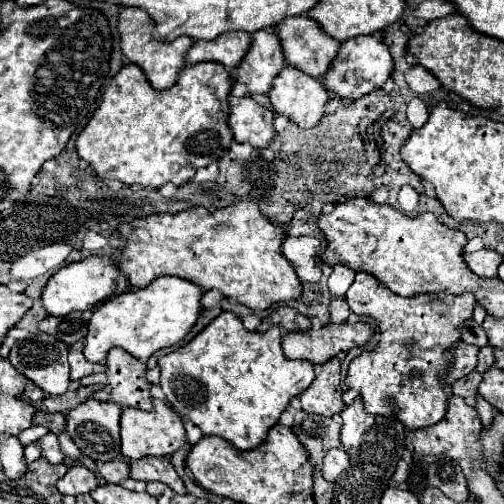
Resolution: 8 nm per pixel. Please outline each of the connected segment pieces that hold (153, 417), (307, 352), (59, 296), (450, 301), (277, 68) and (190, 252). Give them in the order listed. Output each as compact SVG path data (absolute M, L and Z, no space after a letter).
M154 399L154 411L150 413L126 407L120 415L120 429L122 429L122 455L128 459L142 459L148 455L154 457L172 455L186 443L182 419L160 399Z
M328 323L322 329L288 333L282 339L286 359L306 359L314 365L322 365L336 357L340 351L364 347L374 335L368 323Z
M90 255L78 263L70 263L60 271L56 271L44 287L42 301L48 315L68 315L72 311L94 309L106 297L112 297L114 293L116 295L124 293L128 285L130 285L128 277L118 269L118 265L112 259L102 255Z
M356 273L354 283L346 291L346 301L350 303L352 313L376 319L380 327L380 345L370 351L362 353L360 357L350 361L348 367L348 387L358 389L366 411L370 415L384 415L384 417L398 417L408 431L422 429L438 423L446 415L448 405L448 391L446 383L440 379L452 365L452 349L460 341L460 325L472 317L474 313L474 295L466 293L460 297L446 295L446 299L438 295L416 295L416 297L400 297L382 287L372 275Z
M268 29L252 33L250 51L238 65L234 81L248 87L248 95L268 93L274 77L284 69L284 55L280 41Z
M240 201L224 209L208 211L204 207L192 207L176 215L150 215L146 219L136 219L132 223L120 225L120 235L126 239L122 249L120 269L128 273L132 287L148 287L156 277L172 275L196 283L204 291L218 289L226 297L234 297L238 303L252 311L264 311L274 303L294 301L302 295L302 283L294 275L292 265L282 255L282 241L286 237L284 227L272 225L264 219L256 203Z

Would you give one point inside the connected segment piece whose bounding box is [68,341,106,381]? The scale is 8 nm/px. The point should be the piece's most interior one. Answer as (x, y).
(79, 366)

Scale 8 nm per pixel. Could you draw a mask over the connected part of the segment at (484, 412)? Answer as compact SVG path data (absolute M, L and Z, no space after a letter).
M478 397L478 405L476 405L476 409L478 409L478 413L480 413L482 427L484 427L484 429L490 429L492 419L494 419L494 407L492 407L488 401L484 401L482 397Z

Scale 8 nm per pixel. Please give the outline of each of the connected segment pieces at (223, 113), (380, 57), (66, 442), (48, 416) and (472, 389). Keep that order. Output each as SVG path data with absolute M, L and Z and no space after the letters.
M214 61L184 67L184 71L178 73L174 87L166 91L152 89L138 65L124 65L106 85L96 113L78 135L76 151L100 179L120 179L124 185L138 183L142 187L150 185L154 189L162 187L168 181L182 185L194 177L196 169L208 167L212 161L218 161L222 151L226 151L232 141L232 131L226 125L230 85L230 75L220 63Z
M360 35L360 37L352 37L348 41L340 43L336 59L330 63L328 73L320 79L332 97L358 99L358 97L364 97L368 93L380 89L386 83L386 79L390 77L390 71L392 71L392 57L390 57L384 41L378 37L372 37L372 35Z
M66 433L60 435L60 445L62 445L62 451L68 459L80 459L82 457L82 451L72 443L72 439Z
M38 411L34 415L34 423L36 425L44 425L48 427L52 433L60 435L66 429L66 415L64 413L46 413L46 411Z
M472 371L470 375L466 375L464 379L458 379L454 381L452 385L452 393L454 395L460 395L462 399L476 399L476 389L478 389L478 383L482 381L482 375L478 371Z

